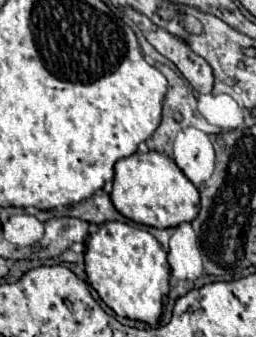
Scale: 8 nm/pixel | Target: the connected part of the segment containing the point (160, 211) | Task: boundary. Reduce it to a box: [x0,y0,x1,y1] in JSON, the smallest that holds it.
[110,152,200,228]

